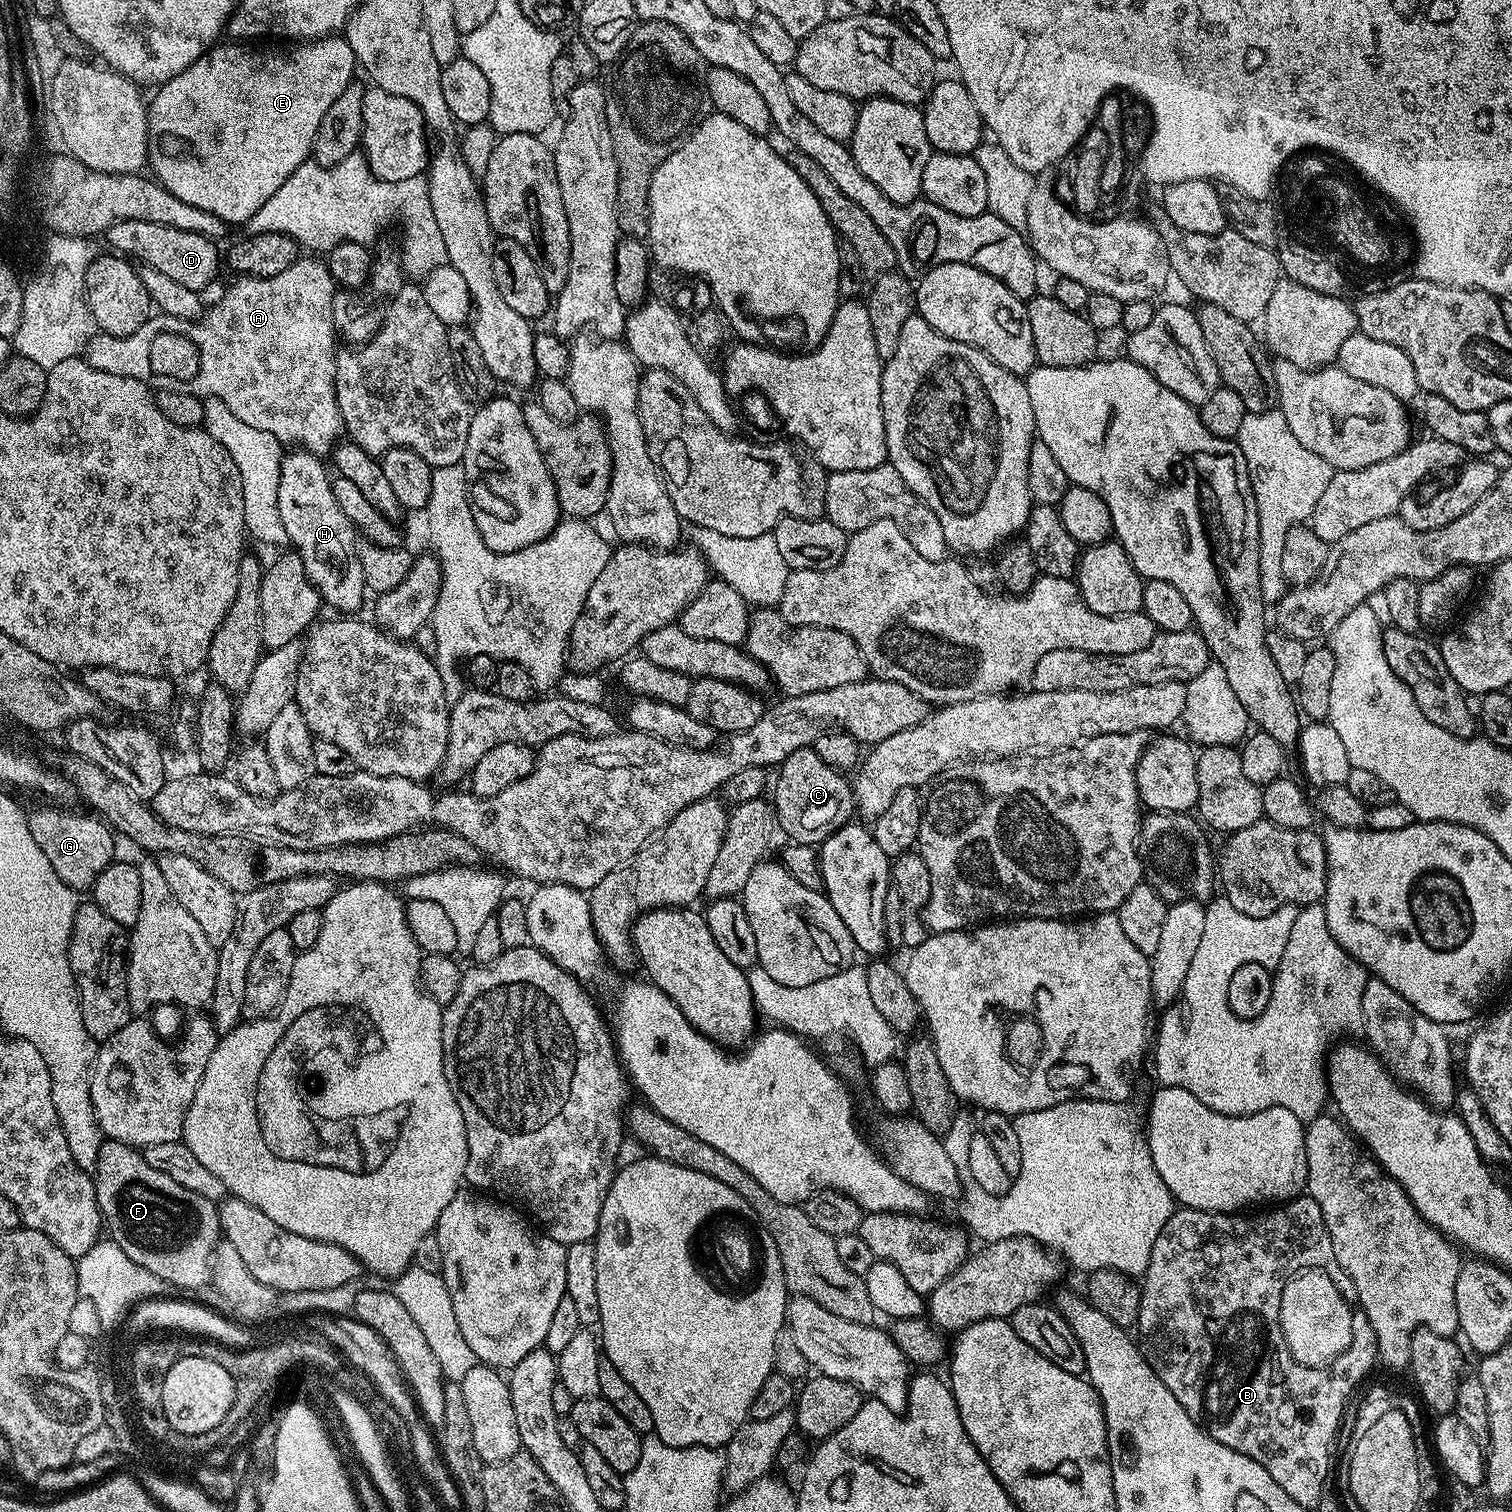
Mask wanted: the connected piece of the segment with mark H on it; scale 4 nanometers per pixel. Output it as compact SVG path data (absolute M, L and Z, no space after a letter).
M303 450L285 455L278 474L278 514L282 514L288 544L302 558L308 580L319 590L321 601L337 608L337 613L356 614L366 597L362 562L358 562L356 553L358 533L334 498L332 476L324 464L321 457Z

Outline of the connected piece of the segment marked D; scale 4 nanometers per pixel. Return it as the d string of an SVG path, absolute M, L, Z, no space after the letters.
M123 220L114 222L108 227L106 233L109 249L123 254L128 258L135 258L141 265L148 265L154 270L160 270L169 278L174 278L179 285L186 286L187 289L196 293L203 293L203 288L208 288L212 284L212 279L216 276L216 271L222 268L222 252L218 247L217 241L212 240L209 236L194 234L190 230L178 230L174 226L158 226L154 222L142 222L141 220Z

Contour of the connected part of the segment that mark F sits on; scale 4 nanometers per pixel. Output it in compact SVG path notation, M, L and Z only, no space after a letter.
M105 1139L101 1143L94 1169L94 1183L107 1235L115 1244L122 1246L122 1250L126 1250L126 1258L134 1258L138 1266L146 1266L146 1270L162 1278L165 1285L202 1290L209 1287L212 1279L212 1254L222 1239L220 1209L213 1201L202 1198L202 1194L194 1194L194 1190L178 1186L170 1174L154 1170L154 1166L146 1162L143 1151L117 1140Z

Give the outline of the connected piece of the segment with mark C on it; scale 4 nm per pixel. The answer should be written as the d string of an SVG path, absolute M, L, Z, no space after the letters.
M815 747L794 750L794 754L790 754L784 763L779 765L777 772L780 773L777 776L775 773L774 791L771 793L770 800L774 805L779 831L784 831L789 836L787 838L789 841L819 846L824 843L826 838L830 838L830 834L834 834L853 819L854 788L849 777L836 768L826 766L826 762L822 762L822 758L818 758Z

